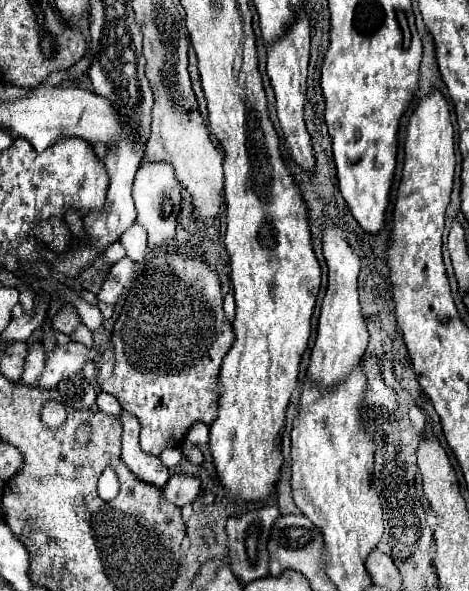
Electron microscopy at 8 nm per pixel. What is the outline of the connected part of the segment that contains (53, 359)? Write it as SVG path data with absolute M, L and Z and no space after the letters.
M69 341L67 345L55 345L55 349L45 353L45 369L31 383L31 387L39 389L55 389L59 381L65 381L73 371L79 371L83 363L95 357L95 349L89 349L81 343Z

